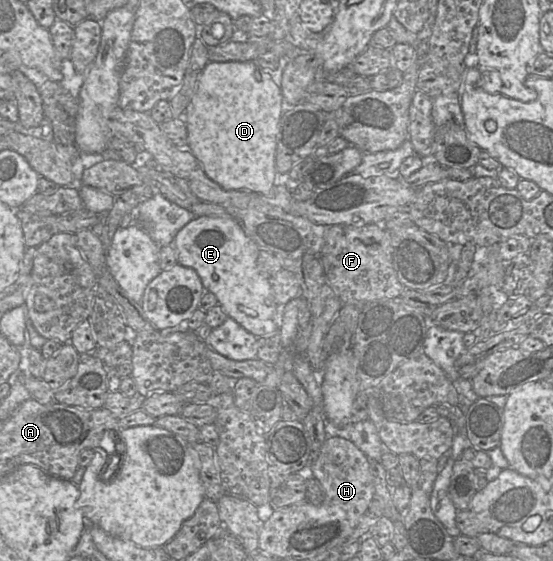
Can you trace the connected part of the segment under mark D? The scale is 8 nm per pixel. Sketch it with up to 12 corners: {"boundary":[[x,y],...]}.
{"boundary":[[254,61],[209,62],[182,116],[222,189],[268,195],[286,104]]}

